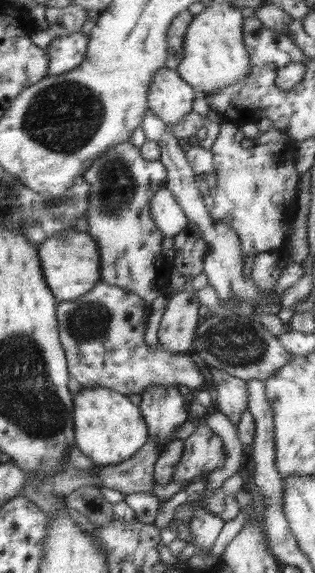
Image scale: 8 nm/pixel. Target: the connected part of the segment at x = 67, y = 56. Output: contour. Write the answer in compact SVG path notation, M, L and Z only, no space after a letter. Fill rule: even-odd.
M81 31L65 38L56 38L46 47L49 56L47 76L57 76L72 71L84 58L87 52L89 35Z

